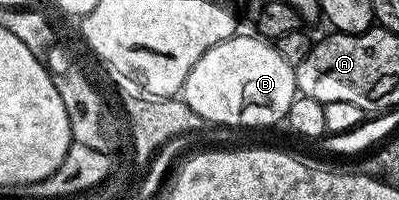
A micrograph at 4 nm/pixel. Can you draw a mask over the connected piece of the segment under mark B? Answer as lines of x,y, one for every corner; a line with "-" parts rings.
238,32
215,44
215,48
207,48
207,52
199,56
199,61
187,74
181,93
181,98
193,112
202,117
205,124
214,122
217,126
273,126
276,122
284,123
288,119
291,104
297,97
297,72
294,66
287,64
287,60
279,56
272,41
253,32

